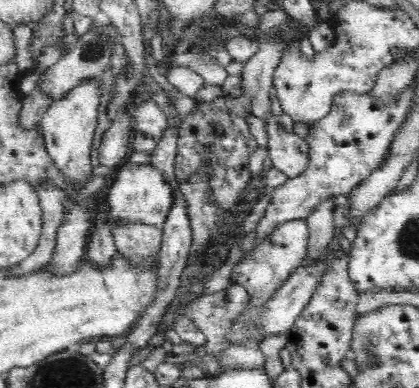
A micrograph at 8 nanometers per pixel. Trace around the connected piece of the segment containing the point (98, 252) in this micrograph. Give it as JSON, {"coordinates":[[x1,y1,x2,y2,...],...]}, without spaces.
{"coordinates":[[101,220,90,233,88,261,99,269,106,269,106,267,112,265,116,255,118,255,118,251,113,234,109,231,106,223]]}

